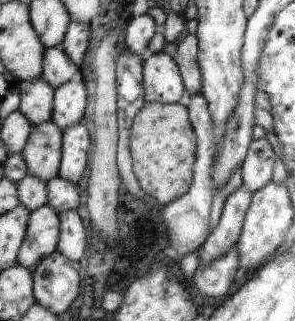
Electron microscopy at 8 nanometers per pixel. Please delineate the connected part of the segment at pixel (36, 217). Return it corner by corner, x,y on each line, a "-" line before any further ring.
47,203
30,212
25,240
17,255
17,264
33,271
43,259
57,251
57,240
59,218
57,212

